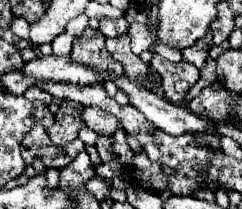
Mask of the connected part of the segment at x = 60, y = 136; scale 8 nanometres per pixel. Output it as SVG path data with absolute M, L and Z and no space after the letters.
M69 99L61 101L59 111L55 113L53 127L47 129L47 135L49 135L49 139L51 139L53 145L61 147L61 145L77 139L79 129L85 127L85 121L83 121L81 113L83 113L81 104L69 101Z

